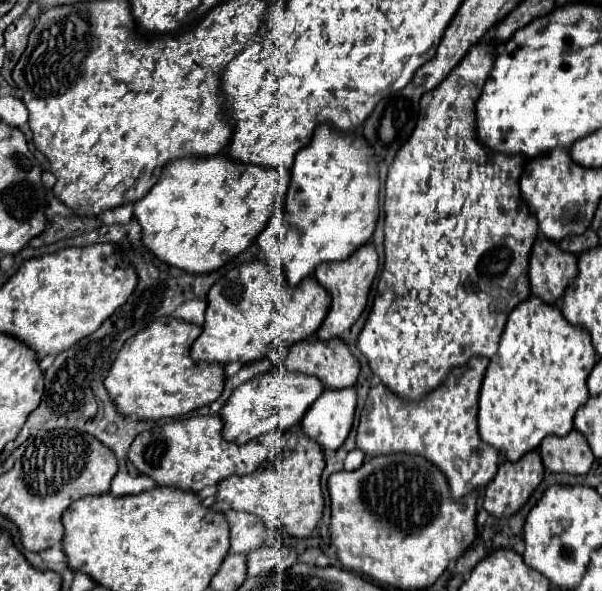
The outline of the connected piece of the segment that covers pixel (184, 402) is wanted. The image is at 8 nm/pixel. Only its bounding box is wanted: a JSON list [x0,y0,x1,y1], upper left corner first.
[104,316,224,420]

